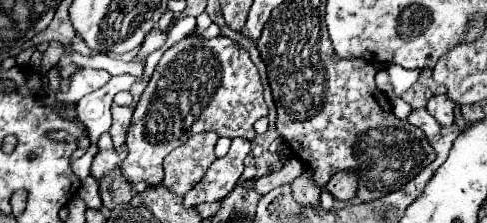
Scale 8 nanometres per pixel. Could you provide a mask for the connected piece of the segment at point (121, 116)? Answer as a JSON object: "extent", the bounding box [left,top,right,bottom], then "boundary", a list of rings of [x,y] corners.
{"extent":[109,104,133,146],"boundary":[[[113,104],[111,106],[111,112],[113,112],[113,126],[109,130],[111,138],[113,138],[113,144],[115,146],[121,146],[125,142],[125,134],[127,134],[127,128],[131,124],[131,116],[133,116],[133,108],[131,106],[117,106]]]}

